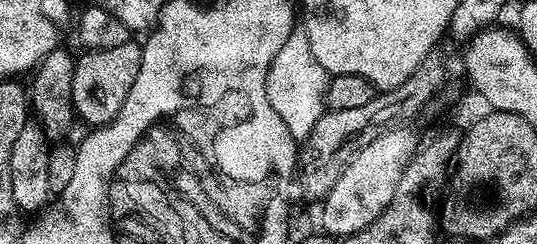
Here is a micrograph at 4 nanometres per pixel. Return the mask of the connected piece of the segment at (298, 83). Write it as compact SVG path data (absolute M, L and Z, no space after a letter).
M293 29L286 44L282 44L276 53L266 76L266 96L270 100L270 108L282 116L282 124L290 128L292 138L307 140L319 118L325 114L324 94L328 90L329 77L328 70L314 60L314 52L310 52L304 29Z

